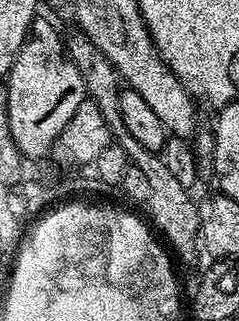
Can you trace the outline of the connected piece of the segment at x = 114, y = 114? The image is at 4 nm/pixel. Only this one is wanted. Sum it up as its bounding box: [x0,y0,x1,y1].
[66,32,201,258]

